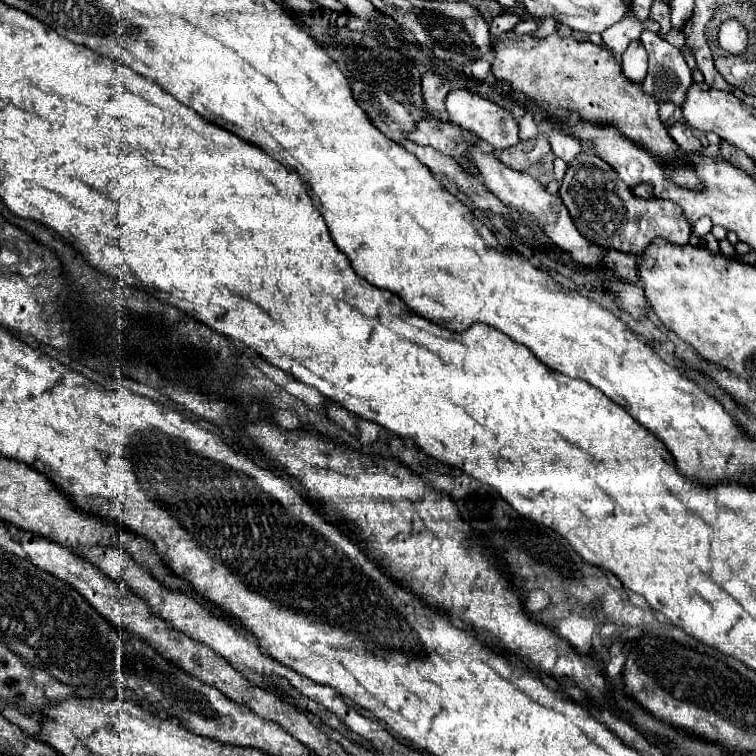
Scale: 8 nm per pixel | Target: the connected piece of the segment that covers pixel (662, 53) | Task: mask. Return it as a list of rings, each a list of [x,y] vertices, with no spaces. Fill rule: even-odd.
[[[651,30],[641,34],[641,42],[649,52],[649,72],[643,80],[643,92],[657,102],[673,102],[681,106],[693,78],[683,54],[667,40]]]

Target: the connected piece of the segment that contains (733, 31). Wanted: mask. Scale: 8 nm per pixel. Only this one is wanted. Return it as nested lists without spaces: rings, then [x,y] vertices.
[[[727,20],[719,28],[719,46],[731,54],[731,56],[741,56],[749,50],[749,40],[747,40],[747,30],[739,20]]]

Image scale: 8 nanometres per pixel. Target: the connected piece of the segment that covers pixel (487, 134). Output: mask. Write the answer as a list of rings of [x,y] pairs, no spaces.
[[[459,88],[451,90],[445,100],[445,110],[447,110],[449,122],[477,134],[479,140],[487,142],[495,150],[505,150],[505,148],[511,148],[519,142],[517,118],[511,112],[507,112],[505,108],[501,108],[499,104],[491,104],[491,100],[485,100],[483,96],[477,96],[475,92],[471,94],[469,90],[459,90]]]

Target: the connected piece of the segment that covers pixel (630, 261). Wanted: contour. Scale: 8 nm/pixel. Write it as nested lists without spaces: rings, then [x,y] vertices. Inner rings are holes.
[[[607,248],[607,268],[615,268],[615,274],[621,278],[627,278],[631,284],[637,284],[637,258],[633,254],[625,254],[619,250],[609,250]]]

